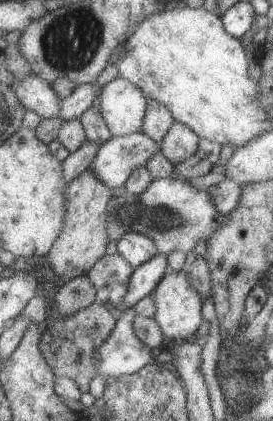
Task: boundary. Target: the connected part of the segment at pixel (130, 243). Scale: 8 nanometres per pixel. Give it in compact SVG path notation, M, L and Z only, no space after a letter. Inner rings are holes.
M126 232L116 242L116 253L122 256L132 268L137 268L158 254L158 250L148 236L138 232Z

